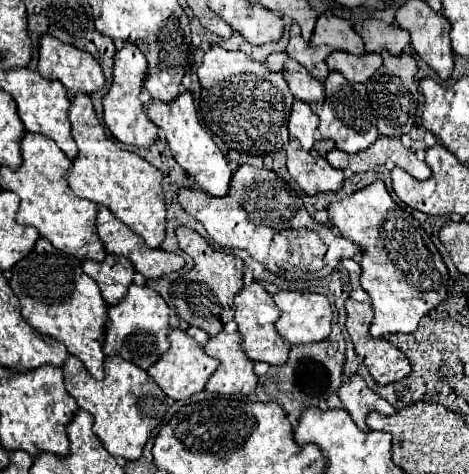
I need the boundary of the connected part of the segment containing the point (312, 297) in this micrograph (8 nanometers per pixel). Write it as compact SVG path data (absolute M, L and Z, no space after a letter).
M277 292L273 296L281 318L277 332L289 344L313 344L327 340L331 332L333 310L323 294L315 292Z

